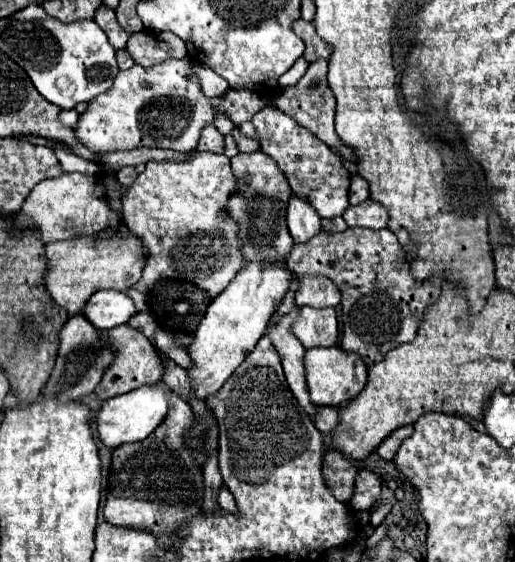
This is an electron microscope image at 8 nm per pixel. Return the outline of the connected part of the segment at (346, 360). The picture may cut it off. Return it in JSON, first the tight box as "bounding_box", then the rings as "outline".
{"bounding_box":[305,346,367,408],"outline":[[[339,346],[311,348],[305,352],[305,380],[309,398],[315,406],[339,408],[361,394],[367,384],[367,366],[357,354],[347,354]]]}

